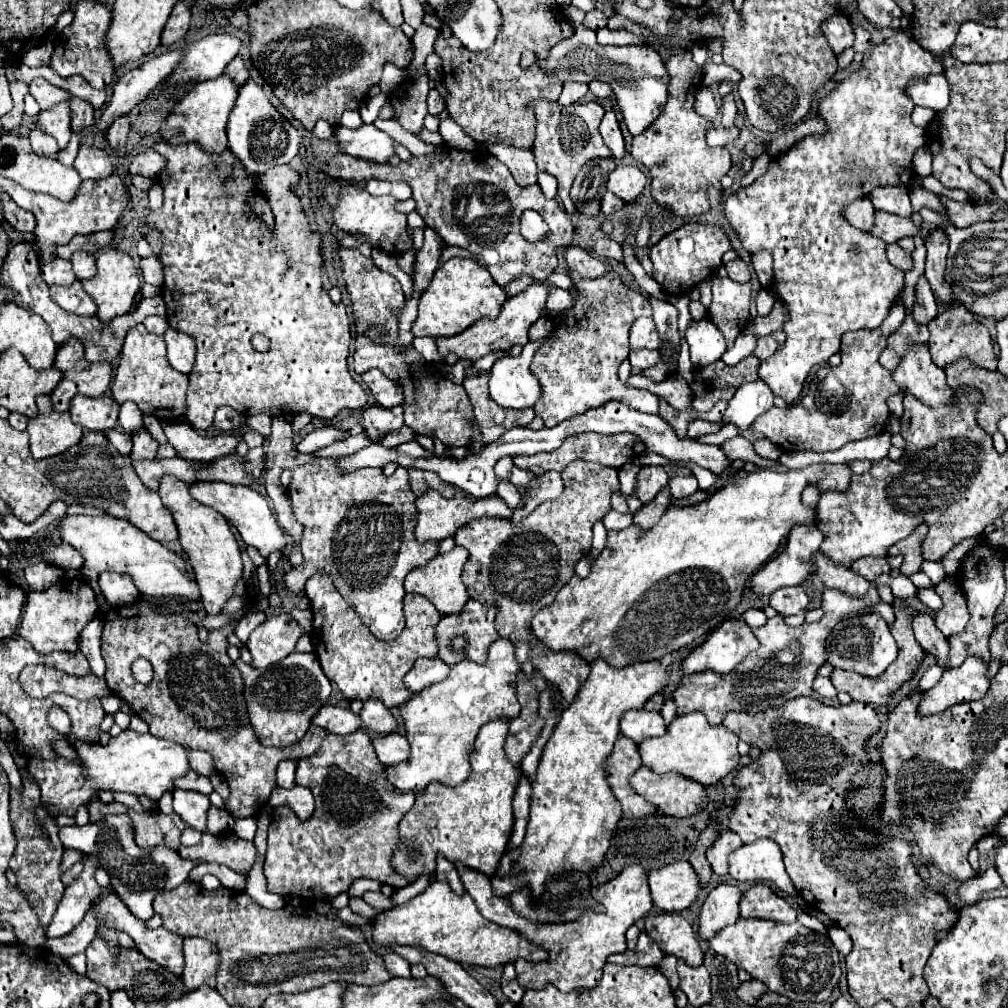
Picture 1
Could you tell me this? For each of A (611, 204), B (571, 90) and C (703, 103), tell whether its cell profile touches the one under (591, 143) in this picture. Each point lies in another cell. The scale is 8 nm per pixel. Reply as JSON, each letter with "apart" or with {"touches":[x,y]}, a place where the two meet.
{"A":"apart","B":{"touches":[567,105]},"C":"apart"}

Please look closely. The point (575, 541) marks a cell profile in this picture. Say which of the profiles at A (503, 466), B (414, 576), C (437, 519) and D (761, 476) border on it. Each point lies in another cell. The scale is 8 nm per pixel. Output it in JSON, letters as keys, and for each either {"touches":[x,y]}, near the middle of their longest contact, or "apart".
{"A":"apart","B":{"touches":[464,568]},"C":{"touches":[479,517]},"D":{"touches":[542,640]}}

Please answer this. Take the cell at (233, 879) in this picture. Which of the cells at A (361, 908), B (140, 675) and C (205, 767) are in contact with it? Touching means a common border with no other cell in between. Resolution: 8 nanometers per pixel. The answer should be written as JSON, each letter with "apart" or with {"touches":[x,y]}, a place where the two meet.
{"A":"apart","B":"apart","C":"apart"}

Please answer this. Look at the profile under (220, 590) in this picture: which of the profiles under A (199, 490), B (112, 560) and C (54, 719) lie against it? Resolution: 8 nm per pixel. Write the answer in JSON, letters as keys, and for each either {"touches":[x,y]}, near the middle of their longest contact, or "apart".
{"A":{"touches":[207,504]},"B":{"touches":[198,588]},"C":"apart"}

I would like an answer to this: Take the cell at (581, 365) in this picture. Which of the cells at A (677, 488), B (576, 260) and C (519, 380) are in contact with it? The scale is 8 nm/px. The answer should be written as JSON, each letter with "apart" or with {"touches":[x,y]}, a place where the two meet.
{"A":"apart","B":{"touches":[587,277]},"C":{"touches":[534,375]}}

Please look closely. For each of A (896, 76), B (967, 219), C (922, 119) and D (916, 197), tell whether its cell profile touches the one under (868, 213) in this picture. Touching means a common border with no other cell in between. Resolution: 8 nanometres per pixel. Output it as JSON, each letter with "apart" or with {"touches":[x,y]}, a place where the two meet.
{"A":{"touches":[848,220]},"B":"apart","C":"apart","D":"apart"}

